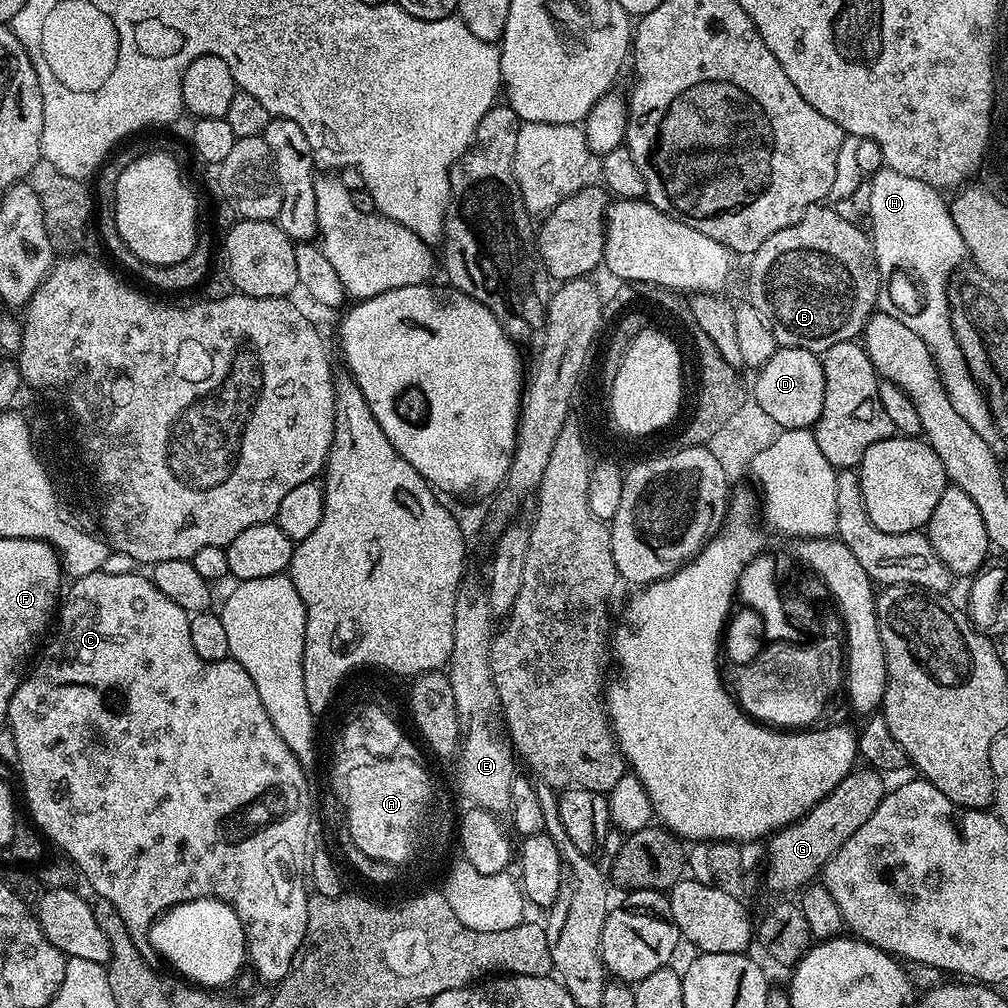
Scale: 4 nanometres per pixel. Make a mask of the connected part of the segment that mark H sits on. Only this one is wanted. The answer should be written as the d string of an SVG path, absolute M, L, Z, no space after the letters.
M887 166L871 173L870 180L872 185L868 188L868 216L872 219L870 239L880 276L879 311L898 319L904 326L914 330L914 334L918 334L922 342L926 342L926 346L932 349L936 369L940 371L940 380L944 383L944 389L954 410L958 410L958 414L966 418L966 422L970 422L974 430L987 433L993 427L992 411L988 408L985 393L981 392L979 384L970 374L968 363L964 360L948 317L946 281L957 271L955 268L967 259L965 243L958 232L958 226L954 224L948 209L949 203L940 197L943 196L941 189L926 182L918 182L918 178L906 178L906 174L898 174L898 170Z

